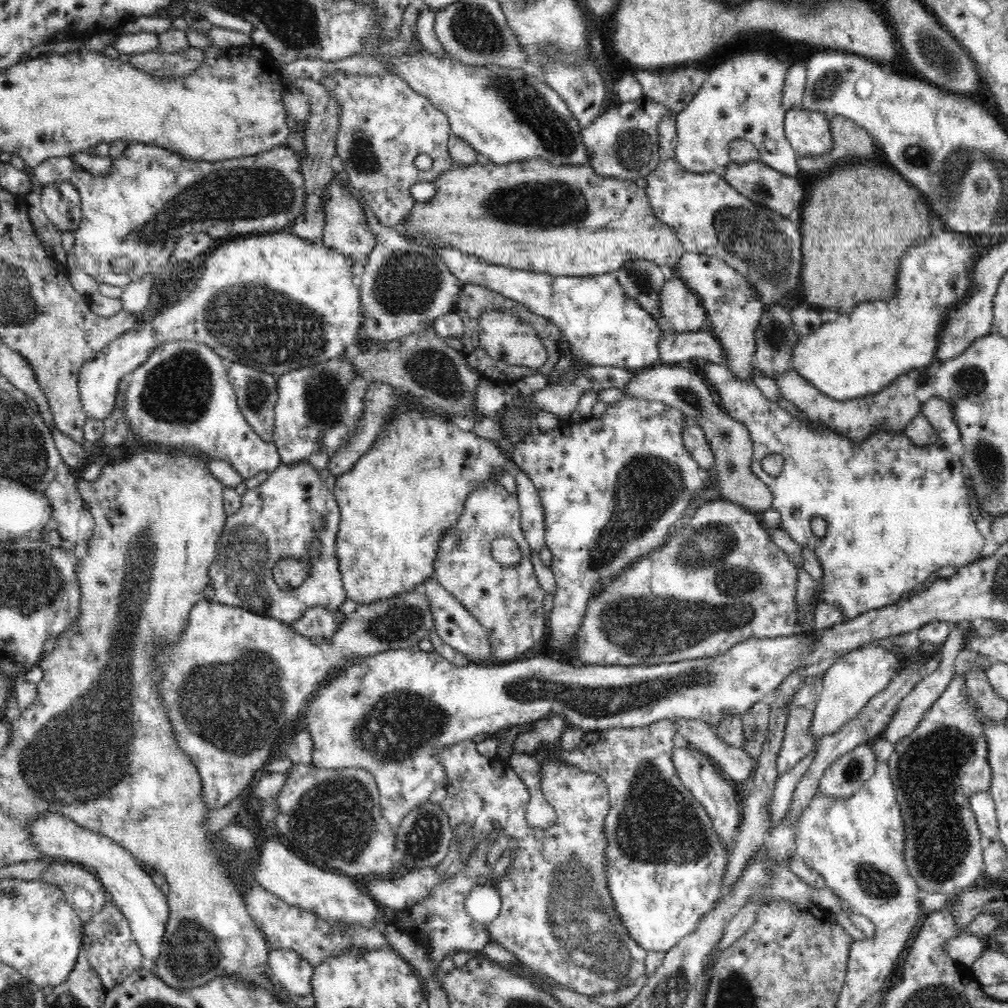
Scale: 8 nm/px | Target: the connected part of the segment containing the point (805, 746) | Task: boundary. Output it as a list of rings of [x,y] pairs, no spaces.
[[[814,704],[792,707],[787,713],[784,740],[776,759],[778,775],[792,770],[802,758],[808,756],[817,747],[817,742],[810,735]]]

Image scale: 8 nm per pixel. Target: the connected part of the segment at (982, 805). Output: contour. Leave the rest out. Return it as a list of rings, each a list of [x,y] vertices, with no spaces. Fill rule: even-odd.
[[[989,791],[975,793],[970,802],[972,802],[972,811],[977,819],[981,840],[985,844],[998,840],[997,811]]]

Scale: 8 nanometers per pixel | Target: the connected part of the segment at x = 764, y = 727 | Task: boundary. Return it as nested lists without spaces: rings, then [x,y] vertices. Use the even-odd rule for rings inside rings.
[[[762,701],[755,702],[748,713],[741,716],[744,731],[744,744],[741,746],[750,758],[756,760],[761,755],[763,742],[769,729],[771,707]]]

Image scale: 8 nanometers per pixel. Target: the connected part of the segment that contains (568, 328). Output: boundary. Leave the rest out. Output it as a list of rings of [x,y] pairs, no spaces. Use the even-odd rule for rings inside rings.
[[[440,247],[435,248],[439,258],[442,259],[442,262],[450,269],[450,272],[460,280],[461,284],[466,283],[474,283],[482,286],[486,286],[486,288],[490,288],[490,290],[494,290],[497,293],[504,295],[506,298],[515,300],[516,302],[522,303],[526,308],[530,309],[534,314],[538,316],[543,316],[546,318],[550,318],[558,329],[561,331],[562,340],[567,340],[571,345],[571,355],[576,359],[584,359],[588,366],[615,366],[620,368],[628,369],[629,371],[639,371],[644,370],[645,366],[657,365],[658,364],[658,354],[659,354],[659,344],[661,338],[661,327],[660,323],[656,321],[656,317],[652,316],[652,313],[646,312],[642,306],[638,305],[636,300],[628,297],[624,292],[622,285],[619,283],[617,279],[617,274],[614,272],[608,272],[606,274],[598,274],[598,276],[554,276],[552,274],[539,273],[534,271],[527,270],[518,270],[513,269],[510,266],[498,266],[488,264],[478,257],[468,254],[466,252],[462,252],[460,250],[456,250],[450,247]]]

